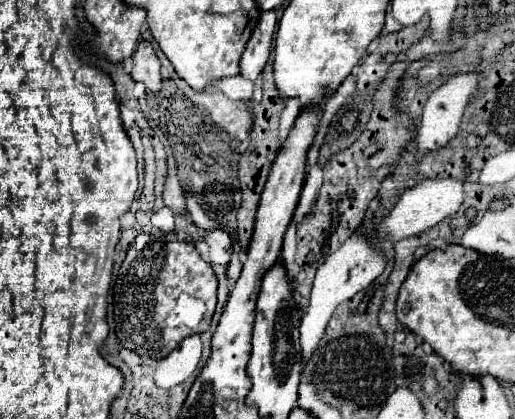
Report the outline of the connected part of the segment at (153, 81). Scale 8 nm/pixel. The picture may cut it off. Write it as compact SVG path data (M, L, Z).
M147 40L137 44L137 50L131 56L131 78L139 80L147 86L147 90L157 92L161 90L161 74L159 74L159 58L153 46Z

